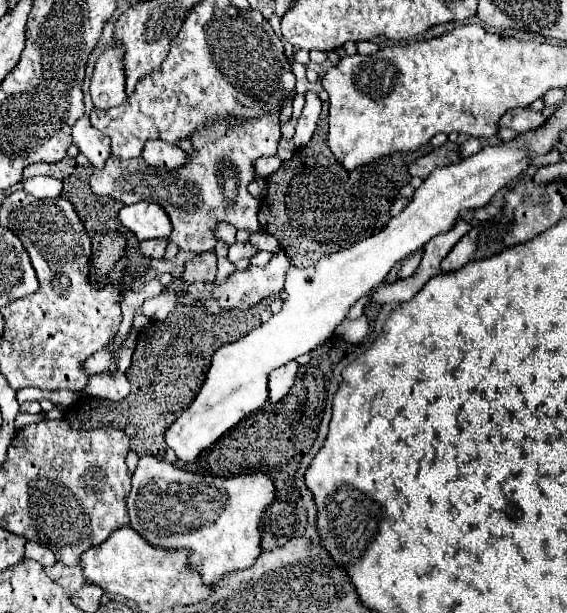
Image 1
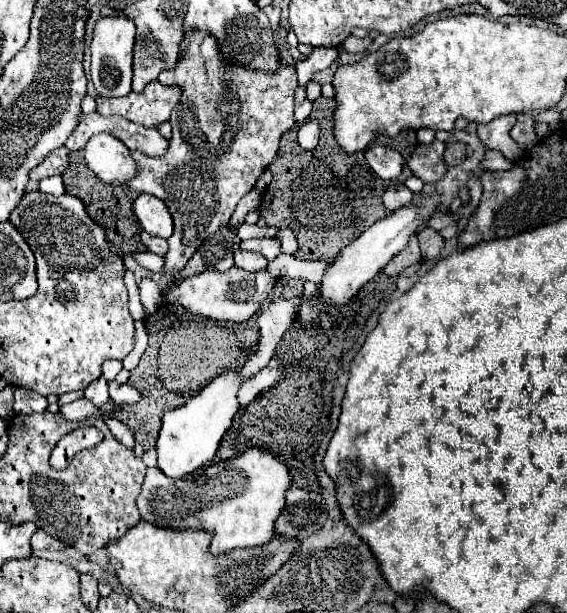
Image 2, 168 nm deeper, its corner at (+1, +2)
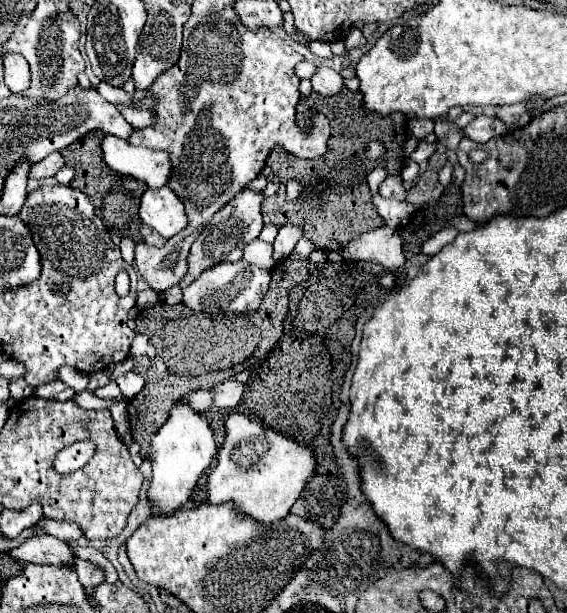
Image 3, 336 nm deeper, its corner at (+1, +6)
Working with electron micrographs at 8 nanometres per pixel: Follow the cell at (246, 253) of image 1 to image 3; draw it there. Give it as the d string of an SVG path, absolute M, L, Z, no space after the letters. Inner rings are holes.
M282 226L278 230L276 240L274 240L274 260L288 258L300 238L302 238L300 228L296 228L296 226Z

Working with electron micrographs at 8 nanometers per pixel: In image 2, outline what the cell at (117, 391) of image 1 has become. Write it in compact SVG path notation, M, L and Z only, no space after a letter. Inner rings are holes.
M110 382L110 398L116 404L136 404L140 400L140 394L134 386L130 384L118 384L118 382Z

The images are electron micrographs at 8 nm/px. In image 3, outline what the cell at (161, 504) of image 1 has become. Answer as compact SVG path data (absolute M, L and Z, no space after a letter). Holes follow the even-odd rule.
M232 412L224 418L226 440L216 456L216 466L206 480L204 504L234 502L234 510L254 518L260 524L274 524L288 516L292 504L298 500L306 480L314 474L316 460L312 452L288 440L282 432L266 428L260 422Z

